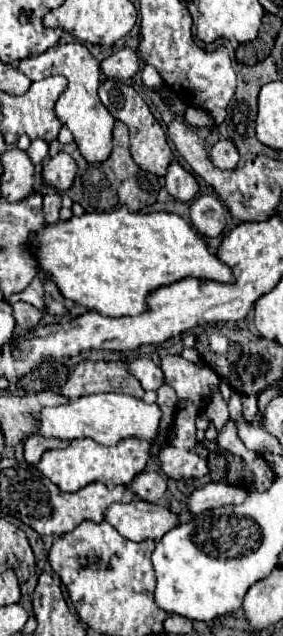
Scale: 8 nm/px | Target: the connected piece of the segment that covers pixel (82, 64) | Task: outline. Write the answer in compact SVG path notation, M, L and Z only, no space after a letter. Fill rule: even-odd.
M70 42L70 44L58 44L48 48L42 54L34 54L28 56L24 60L18 62L18 70L22 74L26 74L30 80L42 80L46 76L52 74L62 74L68 78L68 88L60 94L54 112L58 116L58 120L70 128L82 156L94 164L100 160L108 158L108 152L112 152L112 126L114 126L114 118L110 116L110 112L104 108L104 104L100 104L98 98L98 86L100 86L100 62L90 54L90 50L80 44L80 42Z

